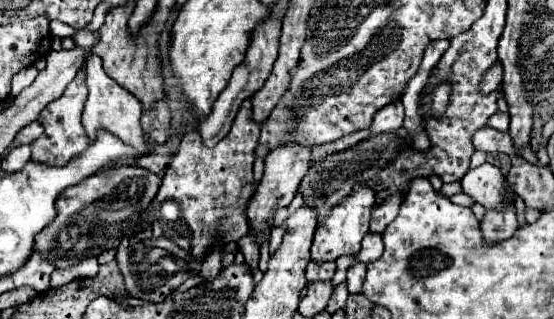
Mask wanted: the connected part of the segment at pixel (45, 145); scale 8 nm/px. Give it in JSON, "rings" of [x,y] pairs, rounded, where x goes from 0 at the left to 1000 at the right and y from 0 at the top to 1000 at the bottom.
{"rings":[[[144,216],[141,235],[134,241],[134,254],[119,273],[116,298],[108,310],[101,310],[97,323],[83,329],[76,342],[76,354],[69,361],[69,379],[76,379],[79,417],[76,417],[76,429],[69,429],[58,448],[58,505],[112,524],[112,517],[123,517],[134,492],[141,492],[141,480],[152,480],[155,455],[162,455],[162,436],[159,436],[159,423],[144,386],[148,342],[155,323],[155,292],[159,292],[152,254],[155,254],[155,223]]]}

